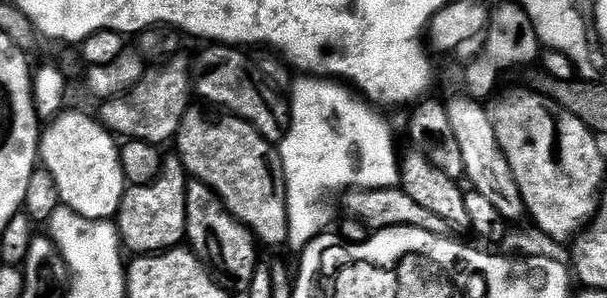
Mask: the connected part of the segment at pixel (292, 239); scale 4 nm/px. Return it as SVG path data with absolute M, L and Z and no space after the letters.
M302 75L297 78L299 81L289 86L290 91L290 121L288 117L288 128L277 146L276 157L280 162L280 177L284 182L284 192L286 195L286 211L288 213L288 245L295 251L301 251L315 241L316 238L323 236L327 232L326 224L330 221L330 205L322 201L329 195L333 189L342 189L341 191L353 191L355 189L393 189L400 181L400 161L396 156L394 158L394 141L390 138L390 129L373 113L375 110L357 92L351 91L345 84L339 83L334 79L323 79L313 75Z

